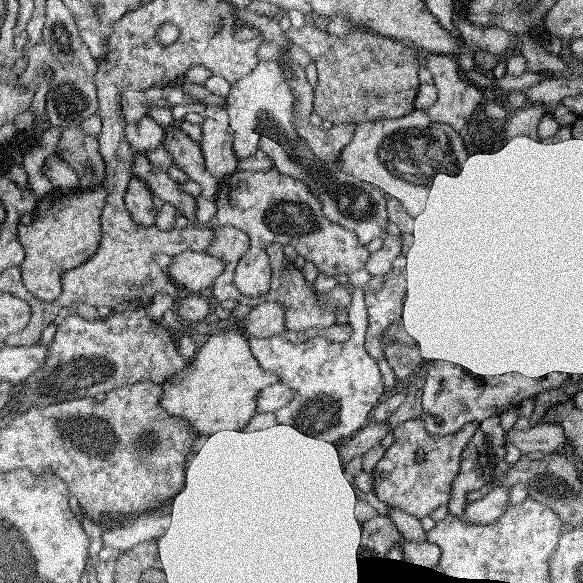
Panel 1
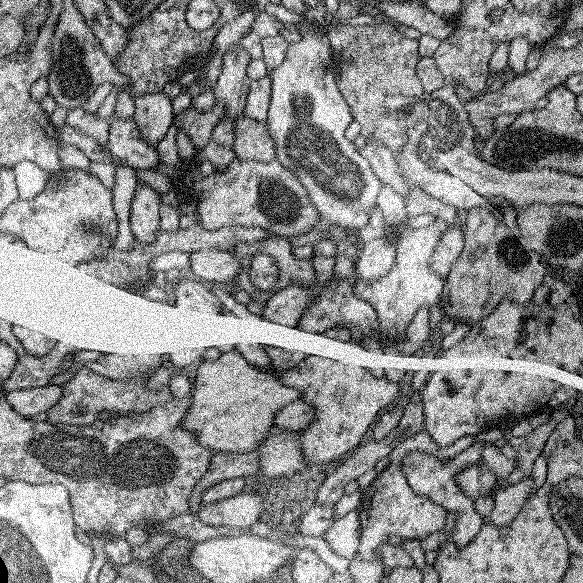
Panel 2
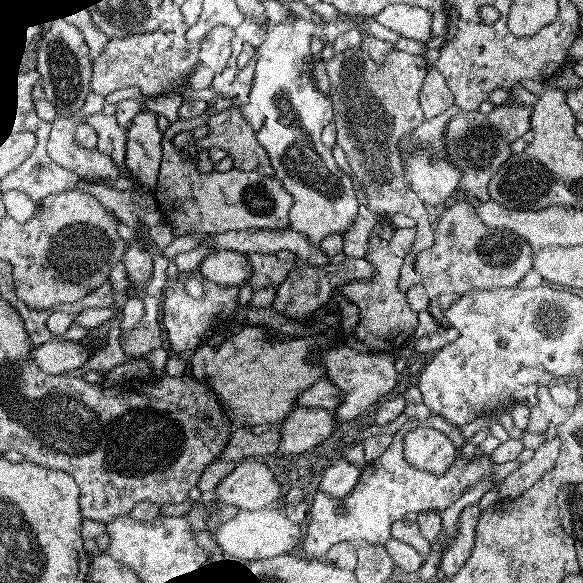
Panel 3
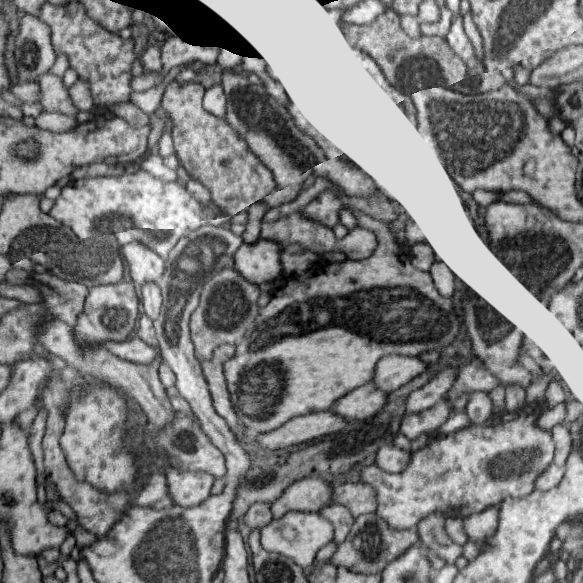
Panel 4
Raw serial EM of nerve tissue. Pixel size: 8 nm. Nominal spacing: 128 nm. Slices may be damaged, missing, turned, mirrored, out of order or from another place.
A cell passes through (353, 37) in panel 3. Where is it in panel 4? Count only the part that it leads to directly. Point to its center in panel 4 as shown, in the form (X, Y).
(498, 142)

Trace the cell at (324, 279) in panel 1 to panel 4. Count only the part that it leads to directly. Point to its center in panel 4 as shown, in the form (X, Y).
(325, 208)

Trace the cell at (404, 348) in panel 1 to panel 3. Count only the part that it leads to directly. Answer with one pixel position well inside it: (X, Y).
(376, 106)

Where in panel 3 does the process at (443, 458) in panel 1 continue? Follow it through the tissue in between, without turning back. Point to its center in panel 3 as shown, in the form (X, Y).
(389, 488)

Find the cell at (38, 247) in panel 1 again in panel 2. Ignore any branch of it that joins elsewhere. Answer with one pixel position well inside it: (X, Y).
(73, 223)

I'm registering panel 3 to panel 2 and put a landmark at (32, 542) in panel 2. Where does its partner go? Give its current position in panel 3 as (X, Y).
(28, 531)

